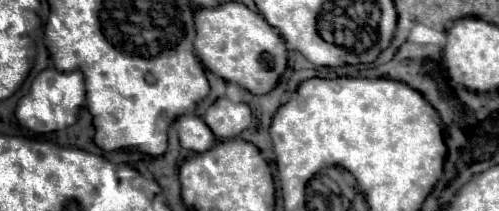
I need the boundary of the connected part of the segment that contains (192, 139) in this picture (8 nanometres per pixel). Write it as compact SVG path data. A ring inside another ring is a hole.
M195 114L191 116L181 116L177 120L177 132L179 132L179 142L185 150L193 150L193 152L207 152L207 148L213 146L215 136L213 132L207 128L207 124L203 124L203 120Z

